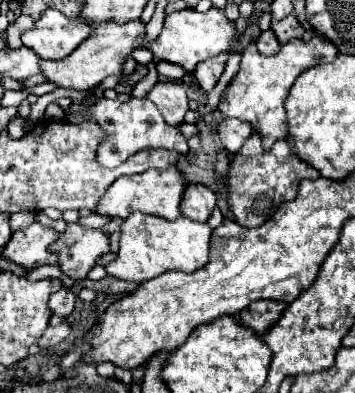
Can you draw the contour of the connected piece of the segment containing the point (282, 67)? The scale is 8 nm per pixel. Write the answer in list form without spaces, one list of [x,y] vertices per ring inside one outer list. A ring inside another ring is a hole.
[[[318,34],[310,42],[304,42],[304,40],[286,42],[280,48],[280,52],[274,56],[262,56],[262,54],[258,54],[258,50],[254,46],[246,48],[242,52],[240,70],[226,86],[222,100],[218,104],[218,110],[224,118],[238,118],[242,122],[248,122],[252,126],[252,130],[262,136],[264,150],[270,150],[272,142],[284,138],[284,134],[286,134],[284,98],[288,96],[294,80],[308,68],[332,62],[336,58],[336,54],[338,54],[336,46]]]

